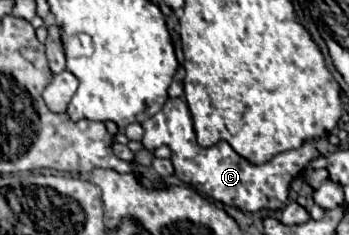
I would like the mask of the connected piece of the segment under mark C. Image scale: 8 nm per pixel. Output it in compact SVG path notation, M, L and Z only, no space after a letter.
M167 99L165 107L153 115L153 127L151 119L143 123L145 135L143 135L143 145L145 149L151 151L151 147L161 147L169 145L171 149L171 161L175 167L175 175L213 199L239 207L245 213L255 213L255 211L277 211L287 203L289 197L289 185L291 181L321 153L313 143L305 143L301 149L295 151L285 151L275 155L269 163L263 165L251 165L243 157L239 157L233 147L225 141L219 141L213 147L199 147L195 141L195 131L193 131L193 121L191 113L187 109L187 103L183 99Z

